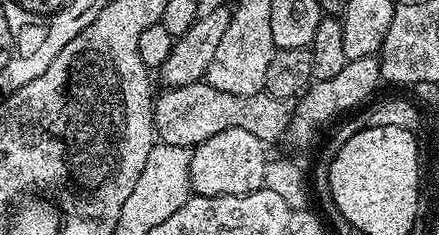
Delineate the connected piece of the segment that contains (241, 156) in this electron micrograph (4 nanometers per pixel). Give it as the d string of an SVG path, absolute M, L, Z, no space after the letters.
M225 129L209 141L199 144L191 153L189 177L196 195L248 195L264 190L268 148L245 129Z

